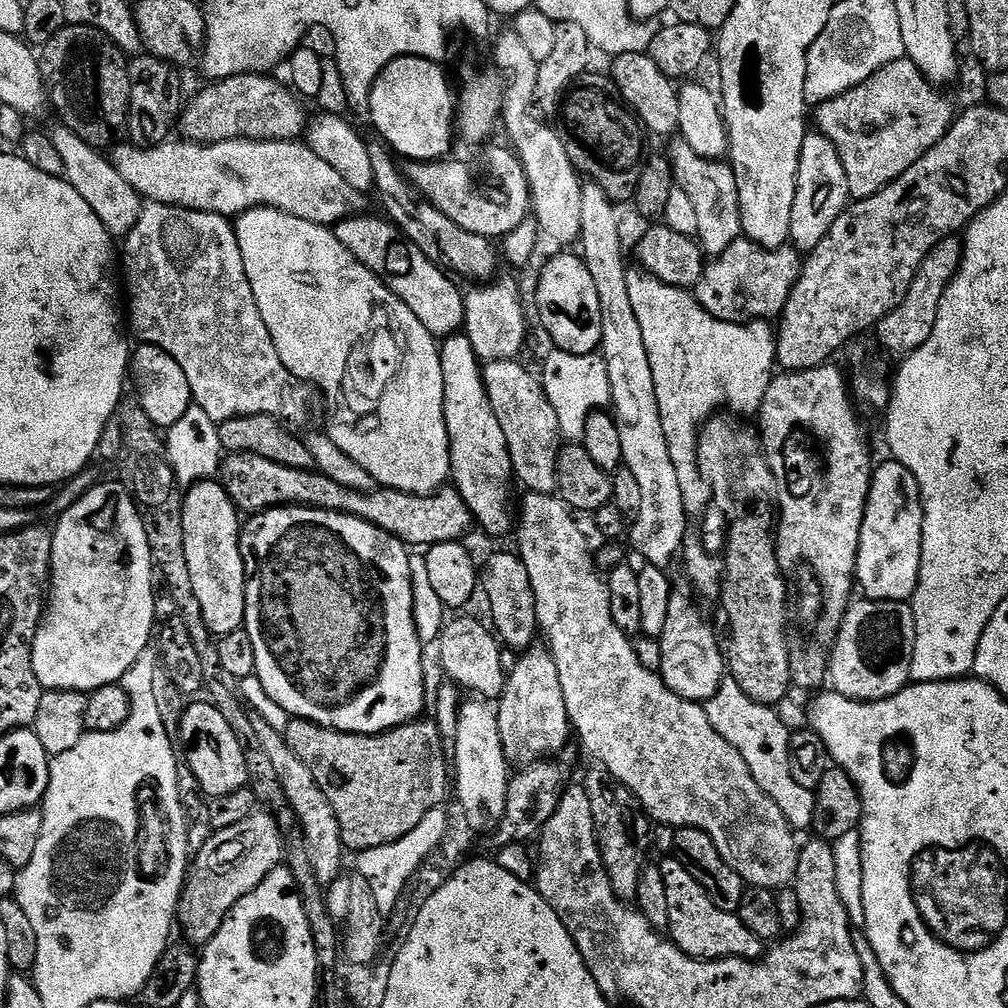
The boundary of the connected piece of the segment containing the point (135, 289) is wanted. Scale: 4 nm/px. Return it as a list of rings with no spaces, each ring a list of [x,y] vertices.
[[[149,200],[140,209],[140,217],[138,222],[128,231],[124,244],[124,272],[122,268],[122,280],[126,285],[126,312],[128,304],[128,312],[132,315],[132,328],[137,332],[139,339],[146,344],[156,344],[161,347],[166,353],[173,356],[177,360],[178,365],[182,366],[186,374],[189,377],[195,377],[198,367],[196,364],[260,364],[260,356],[264,356],[264,360],[272,360],[272,364],[276,364],[276,358],[278,356],[278,350],[274,346],[274,338],[270,338],[270,330],[266,330],[266,322],[262,322],[262,310],[258,310],[258,302],[254,300],[254,290],[250,286],[250,278],[246,278],[246,266],[242,262],[242,250],[240,249],[240,243],[236,237],[236,229],[233,221],[226,216],[220,216],[216,212],[203,212],[202,210],[194,210],[193,208],[181,208],[178,204],[163,204],[157,200]]]

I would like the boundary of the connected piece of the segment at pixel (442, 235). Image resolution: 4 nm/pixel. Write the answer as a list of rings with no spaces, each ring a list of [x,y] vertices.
[[[381,140],[371,141],[368,145],[371,170],[373,172],[373,183],[377,186],[380,194],[384,197],[387,215],[398,224],[406,217],[418,222],[419,226],[425,229],[427,235],[431,236],[433,241],[444,240],[444,248],[439,252],[442,256],[446,252],[443,263],[457,277],[460,276],[488,276],[496,268],[496,252],[498,256],[498,248],[496,248],[491,239],[482,234],[470,234],[458,224],[440,224],[440,228],[436,228],[436,211],[438,207],[425,199],[421,192],[412,184],[412,181],[407,175],[402,174],[398,168],[397,159],[388,145]]]

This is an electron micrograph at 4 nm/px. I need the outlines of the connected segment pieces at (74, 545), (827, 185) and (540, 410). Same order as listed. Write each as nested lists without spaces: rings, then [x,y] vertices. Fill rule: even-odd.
[[[93,483],[92,487],[84,493],[79,500],[70,505],[64,512],[59,513],[56,528],[52,532],[52,570],[50,573],[50,587],[46,592],[46,604],[44,615],[40,617],[40,628],[36,631],[36,637],[32,643],[32,661],[34,662],[34,674],[38,678],[41,688],[45,690],[71,690],[73,692],[91,693],[93,690],[103,688],[106,684],[114,684],[123,681],[124,676],[134,666],[139,656],[145,655],[148,639],[153,639],[156,622],[156,592],[152,589],[152,572],[154,576],[154,561],[150,542],[146,538],[146,526],[144,519],[140,517],[140,509],[132,493],[123,483],[104,484]]]
[[[817,130],[807,133],[801,146],[800,160],[797,163],[796,193],[794,206],[790,210],[790,240],[794,245],[811,250],[832,229],[836,219],[849,207],[850,185],[842,158],[830,138]]]
[[[519,359],[487,361],[482,368],[484,384],[506,434],[515,479],[524,483],[528,492],[552,494],[557,491],[556,459],[562,445],[558,414],[550,406],[543,383],[537,377],[535,380],[520,363]]]

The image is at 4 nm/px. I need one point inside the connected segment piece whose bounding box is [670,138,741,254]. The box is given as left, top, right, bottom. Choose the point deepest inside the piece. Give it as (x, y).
(709, 183)

